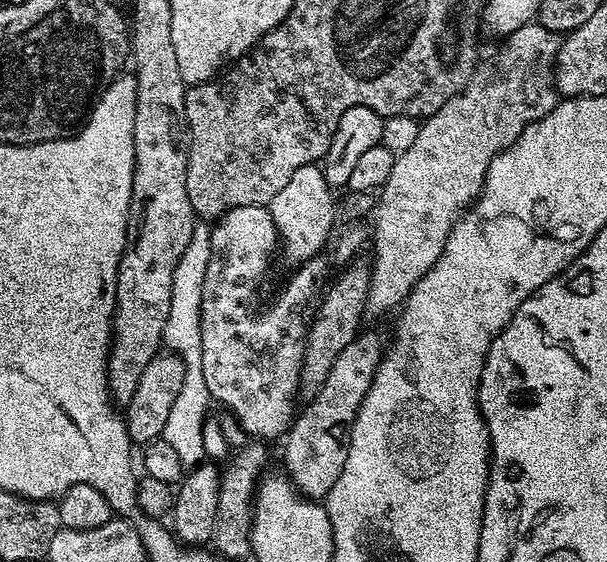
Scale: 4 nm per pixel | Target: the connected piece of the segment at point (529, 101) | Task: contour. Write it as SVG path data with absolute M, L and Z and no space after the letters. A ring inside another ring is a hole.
M534 22L532 24L525 24L519 30L515 30L512 34L510 34L510 36L504 37L502 44L505 45L503 45L502 48L499 49L498 52L495 53L494 56L486 62L486 64L485 61L478 63L477 69L473 71L473 77L469 79L469 85L466 86L464 90L459 93L458 96L453 96L452 98L450 98L450 100L448 100L447 103L445 103L443 107L440 108L437 113L435 113L435 115L428 117L428 119L426 119L424 123L421 124L421 129L419 130L419 138L415 138L415 142L408 150L403 150L402 152L400 152L400 154L397 156L395 166L391 166L391 178L387 178L387 182L383 185L382 188L379 189L379 199L376 201L375 204L375 217L377 216L377 221L375 221L373 224L374 232L371 232L371 244L373 240L373 256L371 255L371 282L369 283L369 289L367 290L367 300L365 302L365 310L370 317L372 315L381 316L384 314L384 312L391 311L392 308L393 311L400 309L401 305L404 304L406 298L409 297L410 290L412 290L413 287L415 287L419 282L419 278L423 278L423 274L427 274L427 270L431 270L431 266L435 266L435 262L439 258L439 254L443 254L443 246L447 246L447 238L451 234L451 230L455 226L455 222L457 221L457 219L459 219L461 213L466 211L466 209L468 209L470 205L472 205L473 201L476 200L478 194L481 192L481 188L485 184L485 175L487 174L487 170L491 166L491 162L493 161L493 159L503 150L507 150L509 147L511 147L511 145L513 145L519 138L519 134L523 134L523 130L525 129L525 127L527 127L528 124L530 124L531 122L535 122L539 118L543 118L544 116L546 116L546 114L548 114L548 112L553 109L553 107L557 105L559 93L557 90L557 85L555 83L555 61L557 59L557 51L561 49L561 40L559 39L558 33L552 32L549 29L545 29L543 25Z

